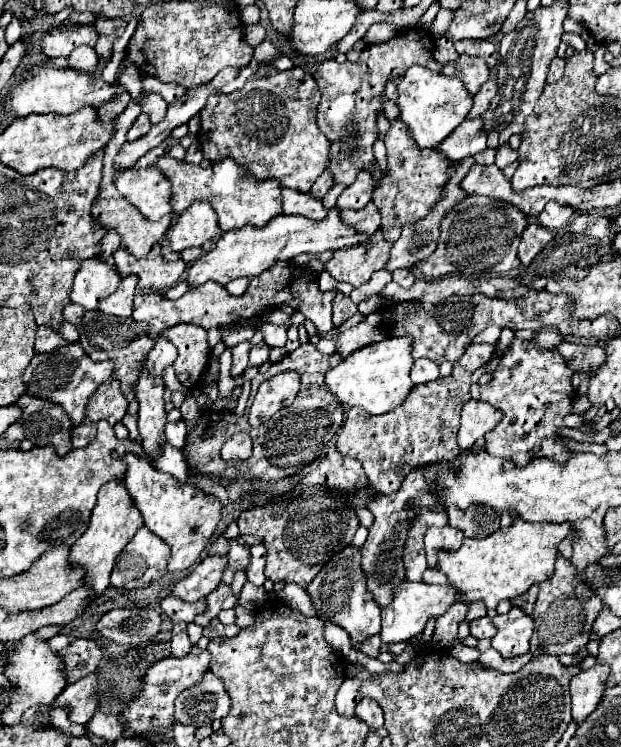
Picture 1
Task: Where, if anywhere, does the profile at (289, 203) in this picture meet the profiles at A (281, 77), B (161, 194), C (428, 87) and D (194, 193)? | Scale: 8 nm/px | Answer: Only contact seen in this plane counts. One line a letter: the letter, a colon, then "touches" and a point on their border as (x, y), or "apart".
A: touches (295, 189)
B: apart
C: apart
D: touches (281, 200)

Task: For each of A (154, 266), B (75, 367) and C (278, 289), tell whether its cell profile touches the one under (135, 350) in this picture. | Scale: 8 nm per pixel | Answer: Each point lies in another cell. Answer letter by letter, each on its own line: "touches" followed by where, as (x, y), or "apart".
A: apart
B: touches (97, 360)
C: touches (146, 326)

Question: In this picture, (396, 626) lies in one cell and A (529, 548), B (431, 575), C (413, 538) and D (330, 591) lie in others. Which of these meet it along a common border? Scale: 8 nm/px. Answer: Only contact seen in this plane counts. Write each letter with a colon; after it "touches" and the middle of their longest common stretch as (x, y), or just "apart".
A: touches (454, 590)
B: touches (433, 584)
C: touches (413, 580)
D: touches (381, 620)

